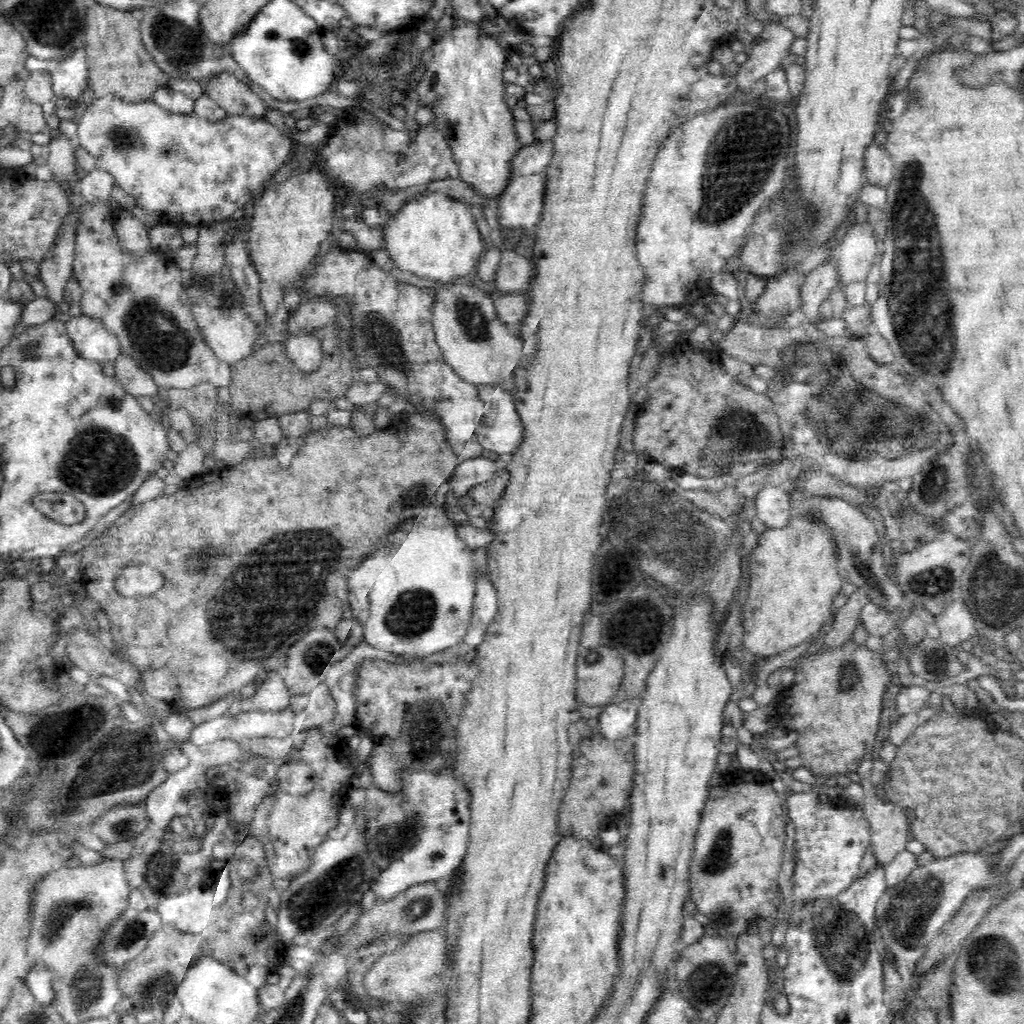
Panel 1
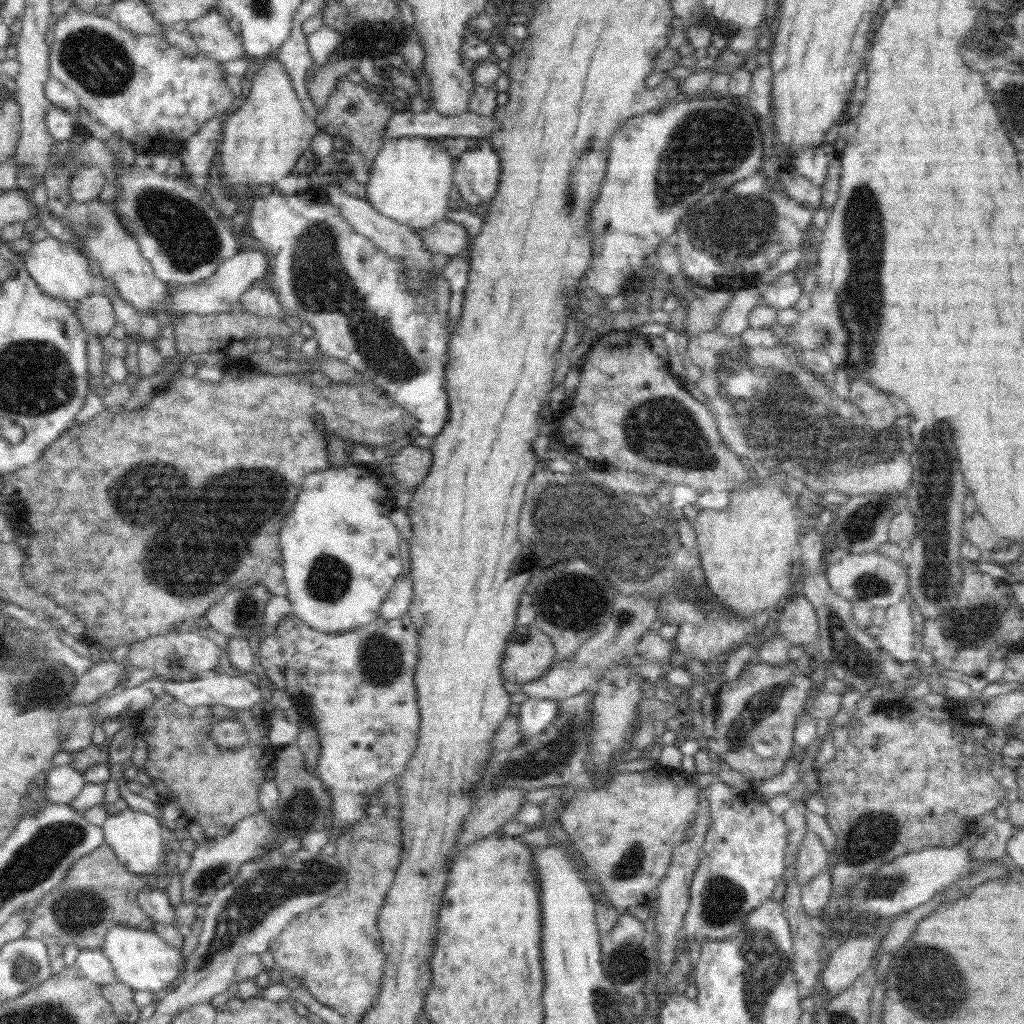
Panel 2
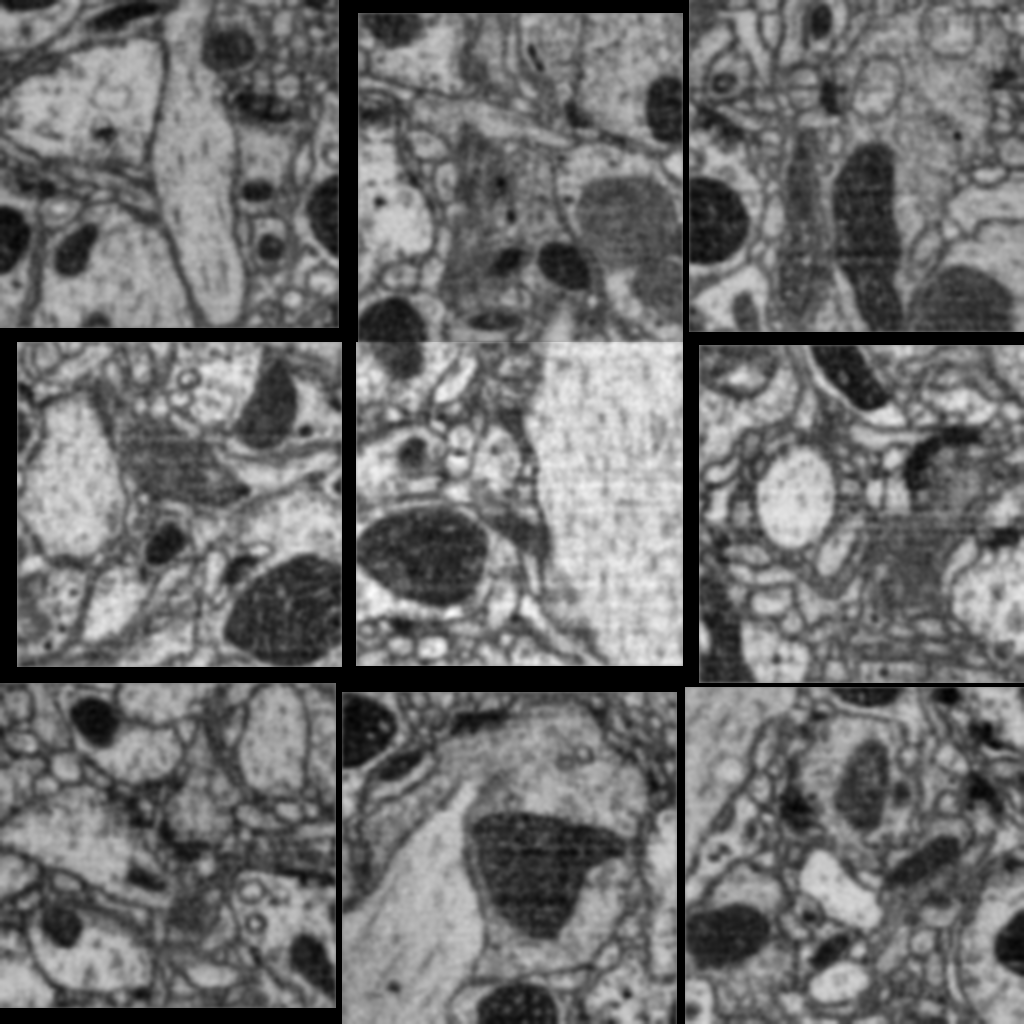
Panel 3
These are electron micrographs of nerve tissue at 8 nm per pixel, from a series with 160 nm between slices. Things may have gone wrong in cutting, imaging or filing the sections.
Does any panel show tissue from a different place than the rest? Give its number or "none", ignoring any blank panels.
none

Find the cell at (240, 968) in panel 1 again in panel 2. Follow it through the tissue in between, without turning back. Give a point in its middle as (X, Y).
(98, 892)

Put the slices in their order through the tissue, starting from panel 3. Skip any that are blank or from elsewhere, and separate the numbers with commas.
3, 2, 1

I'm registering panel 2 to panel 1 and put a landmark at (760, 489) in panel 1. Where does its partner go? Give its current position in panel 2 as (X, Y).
(690, 485)

